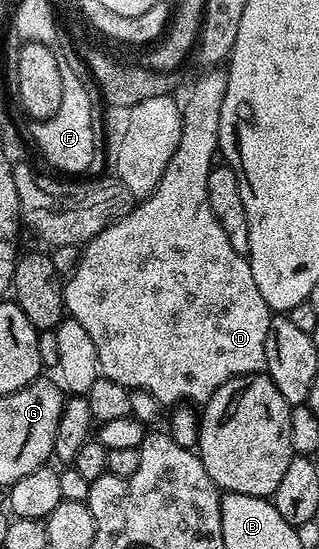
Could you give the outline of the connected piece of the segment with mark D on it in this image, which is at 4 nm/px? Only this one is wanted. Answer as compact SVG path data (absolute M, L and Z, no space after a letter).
M206 69L202 76L194 83L186 103L181 104L182 132L180 141L176 145L176 153L172 153L172 161L164 169L160 181L153 193L141 200L123 219L116 220L112 225L104 228L99 235L92 237L90 242L81 248L82 256L70 275L70 280L64 283L64 307L69 318L80 323L81 328L92 337L99 357L99 372L105 378L116 381L120 385L130 388L131 392L147 391L158 403L172 403L171 405L205 405L228 381L237 375L256 375L265 372L266 350L264 341L268 337L268 325L272 318L270 306L260 297L260 289L256 289L256 277L252 277L250 260L247 256L236 253L232 244L228 242L228 233L220 229L220 221L216 221L216 213L212 213L212 205L208 205L208 177L211 167L215 166L216 156L219 154L218 134L220 133L220 109L224 105L226 96L226 71L222 69Z

